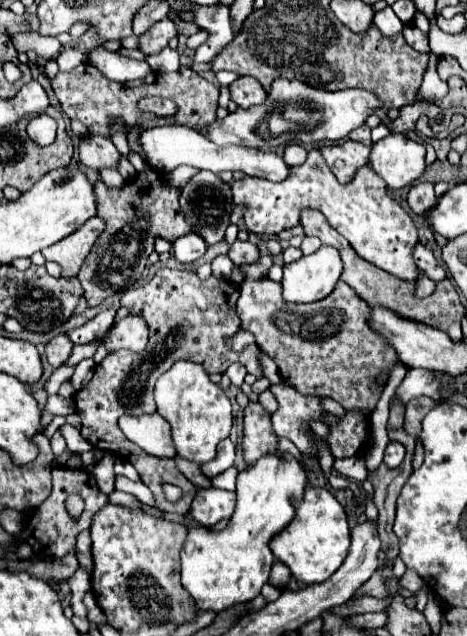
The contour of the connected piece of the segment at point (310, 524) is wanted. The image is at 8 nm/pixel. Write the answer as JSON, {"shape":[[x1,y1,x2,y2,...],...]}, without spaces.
{"shape":[[308,485,302,501,294,503,294,519,270,541,270,551,280,559,302,585,326,581,346,559,350,547,350,527,344,507,328,489]]}

